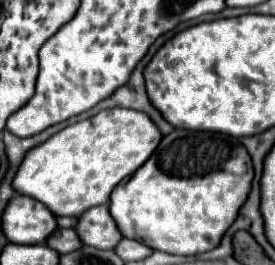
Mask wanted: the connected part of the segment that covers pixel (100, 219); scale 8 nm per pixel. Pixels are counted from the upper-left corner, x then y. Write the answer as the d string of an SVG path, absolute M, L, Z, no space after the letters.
M98 205L82 213L76 225L76 233L82 245L94 249L112 249L112 245L116 245L116 241L122 239L106 205Z

